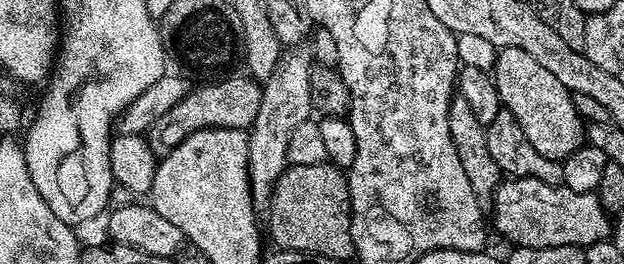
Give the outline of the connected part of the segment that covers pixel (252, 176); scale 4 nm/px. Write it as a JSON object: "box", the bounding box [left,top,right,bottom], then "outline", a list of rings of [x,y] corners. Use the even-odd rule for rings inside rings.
{"box":[248,45,313,212],"outline":[[[296,45],[281,54],[274,73],[270,73],[268,80],[263,82],[258,117],[254,117],[248,131],[248,184],[257,212],[267,212],[274,185],[278,177],[282,177],[284,168],[289,166],[290,133],[294,133],[298,125],[309,122],[313,114],[310,101],[310,73],[313,66],[311,50],[307,46]]]}

